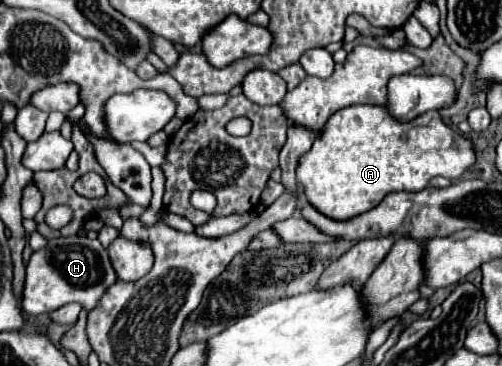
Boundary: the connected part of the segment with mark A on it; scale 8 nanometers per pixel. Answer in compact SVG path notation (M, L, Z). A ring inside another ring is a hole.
M348 106L328 118L312 148L300 158L296 178L304 186L306 200L312 206L328 218L348 220L378 206L386 194L400 190L424 190L434 176L456 180L474 164L474 160L472 142L464 134L446 126L436 110L430 110L410 122L398 122L386 106Z

